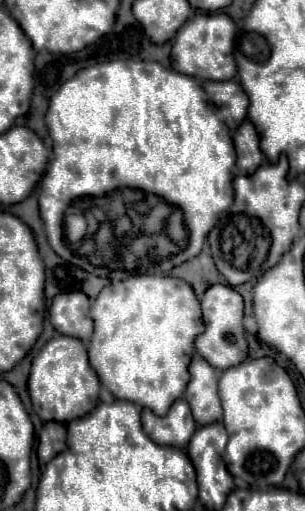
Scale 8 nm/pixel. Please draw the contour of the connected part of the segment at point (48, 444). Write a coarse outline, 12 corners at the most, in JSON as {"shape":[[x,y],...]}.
{"shape":[[47,422],[37,458],[45,466],[65,448],[65,424]]}

